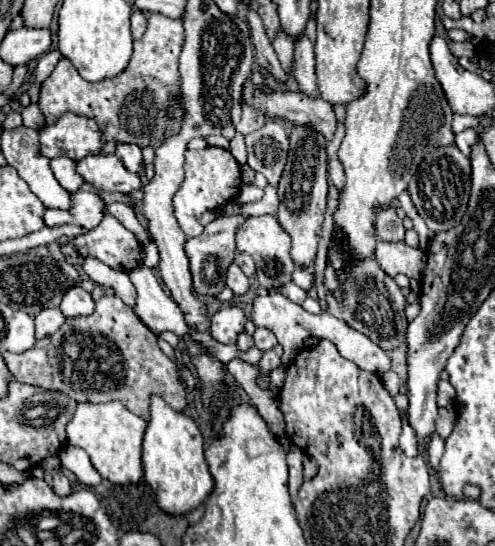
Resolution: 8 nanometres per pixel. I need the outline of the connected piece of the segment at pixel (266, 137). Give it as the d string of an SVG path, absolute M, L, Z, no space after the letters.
M268 120L260 130L245 136L248 166L266 176L270 186L278 186L288 158L288 134L278 120Z

